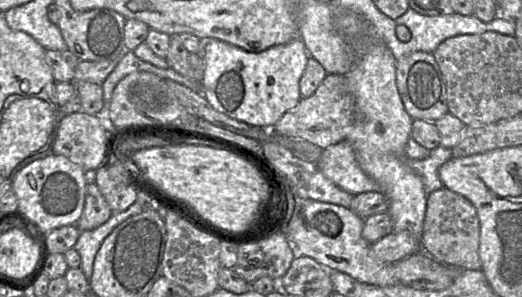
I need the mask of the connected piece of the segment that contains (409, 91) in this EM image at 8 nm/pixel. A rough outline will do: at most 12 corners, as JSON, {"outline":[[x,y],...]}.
{"outline":[[432,53],[397,59],[396,85],[413,120],[449,113]]}

